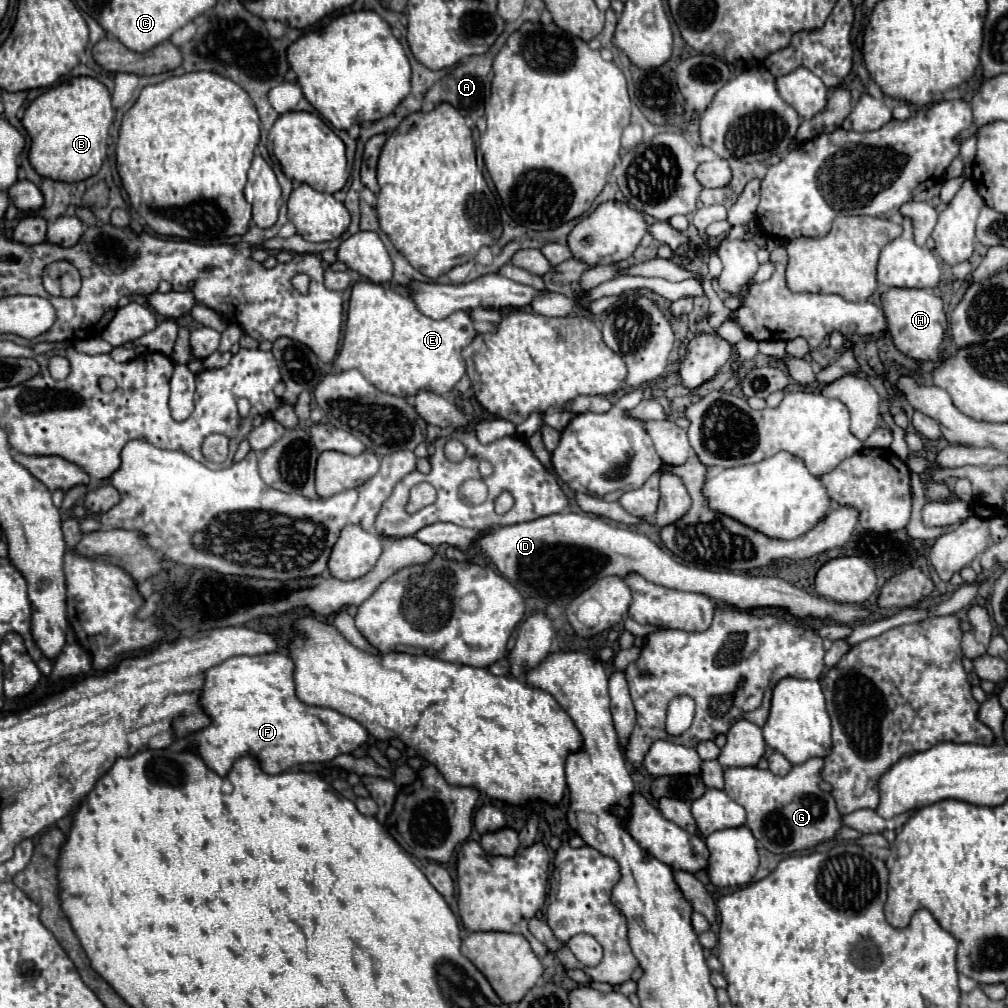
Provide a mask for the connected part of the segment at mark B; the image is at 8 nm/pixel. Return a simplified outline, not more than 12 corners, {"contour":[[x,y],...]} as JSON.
{"contour":[[78,76],[30,102],[34,170],[60,182],[106,158],[110,92]]}

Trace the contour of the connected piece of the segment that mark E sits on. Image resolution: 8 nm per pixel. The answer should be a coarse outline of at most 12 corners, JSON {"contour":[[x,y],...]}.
{"contour":[[352,286],[336,370],[394,396],[448,394],[476,336],[466,310]]}

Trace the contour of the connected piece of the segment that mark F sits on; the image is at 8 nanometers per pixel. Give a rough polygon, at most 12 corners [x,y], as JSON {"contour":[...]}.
{"contour":[[290,656],[206,672],[212,726],[190,748],[226,776],[330,762],[368,742],[356,720],[296,696]]}

